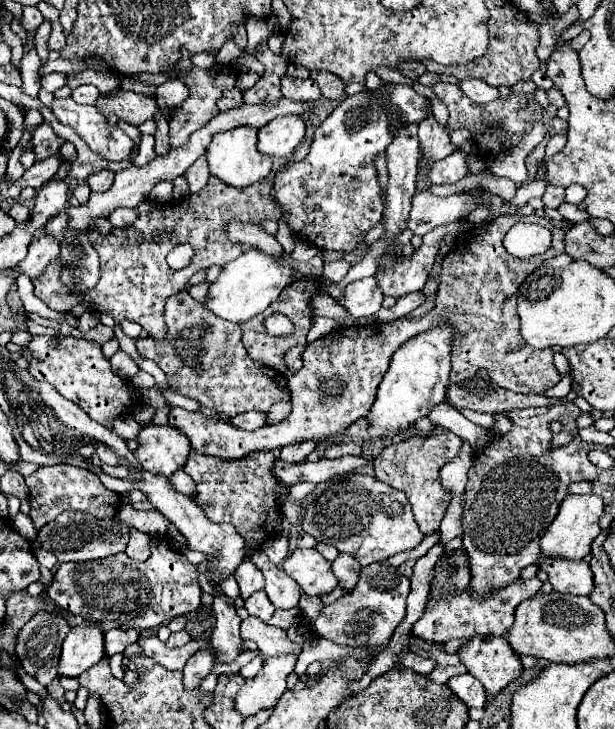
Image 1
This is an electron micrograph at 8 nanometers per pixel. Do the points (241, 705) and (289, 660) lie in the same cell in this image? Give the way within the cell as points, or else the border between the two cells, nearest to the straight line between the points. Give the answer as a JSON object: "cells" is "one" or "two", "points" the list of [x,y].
{"cells":"one","points":[[270,685]]}

